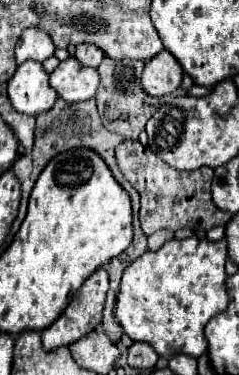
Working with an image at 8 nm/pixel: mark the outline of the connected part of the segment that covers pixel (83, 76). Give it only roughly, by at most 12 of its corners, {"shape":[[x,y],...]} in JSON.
{"shape":[[73,57],[49,75],[67,103],[95,97],[99,75]]}

